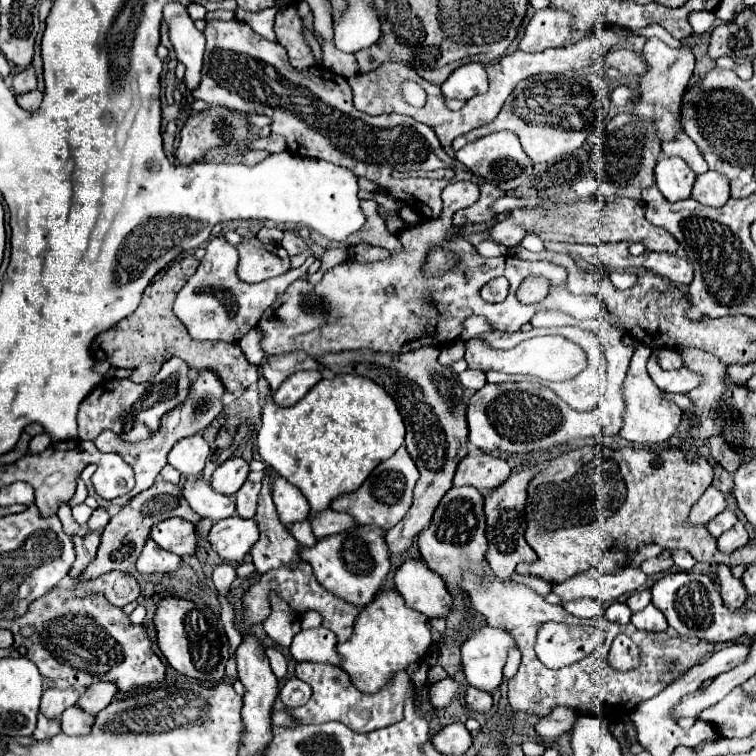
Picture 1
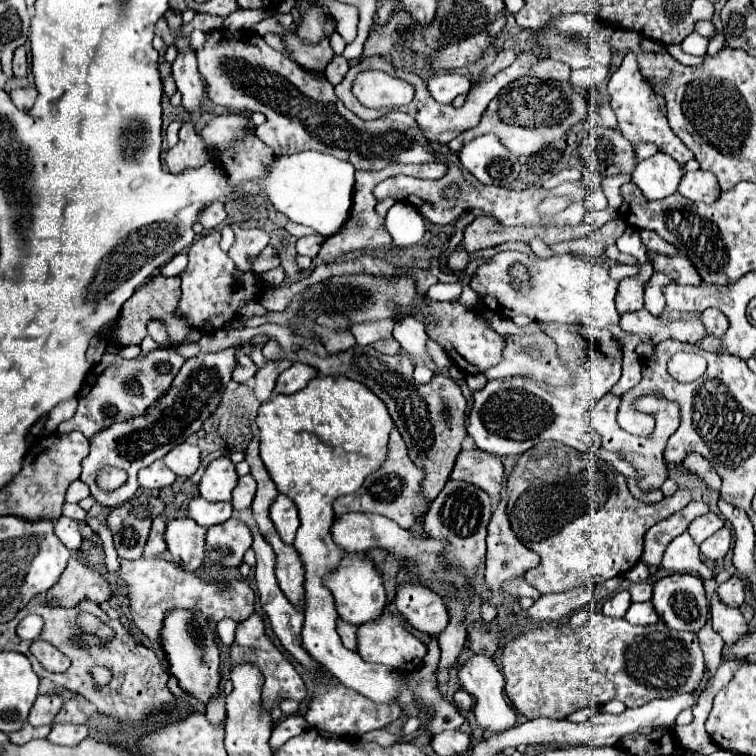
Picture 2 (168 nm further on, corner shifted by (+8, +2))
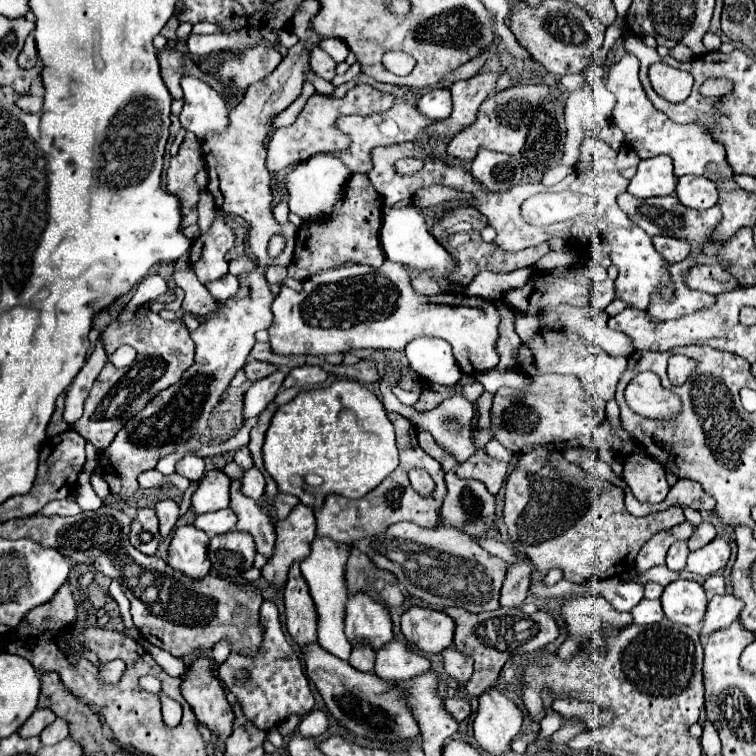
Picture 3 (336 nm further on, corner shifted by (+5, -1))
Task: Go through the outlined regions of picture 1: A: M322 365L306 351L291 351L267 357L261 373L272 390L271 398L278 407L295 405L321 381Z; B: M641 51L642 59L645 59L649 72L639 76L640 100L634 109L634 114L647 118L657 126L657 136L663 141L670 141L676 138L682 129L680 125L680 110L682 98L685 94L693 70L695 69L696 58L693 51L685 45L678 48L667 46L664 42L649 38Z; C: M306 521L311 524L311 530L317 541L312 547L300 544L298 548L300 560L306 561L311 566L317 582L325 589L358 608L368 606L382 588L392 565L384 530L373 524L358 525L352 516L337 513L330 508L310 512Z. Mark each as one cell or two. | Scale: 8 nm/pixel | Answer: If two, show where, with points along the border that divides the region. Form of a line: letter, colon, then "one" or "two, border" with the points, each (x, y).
A: two, border (322, 372), (313, 369), (295, 372), (272, 391)
B: one
C: two, border (356, 526), (350, 526), (342, 531), (317, 539)

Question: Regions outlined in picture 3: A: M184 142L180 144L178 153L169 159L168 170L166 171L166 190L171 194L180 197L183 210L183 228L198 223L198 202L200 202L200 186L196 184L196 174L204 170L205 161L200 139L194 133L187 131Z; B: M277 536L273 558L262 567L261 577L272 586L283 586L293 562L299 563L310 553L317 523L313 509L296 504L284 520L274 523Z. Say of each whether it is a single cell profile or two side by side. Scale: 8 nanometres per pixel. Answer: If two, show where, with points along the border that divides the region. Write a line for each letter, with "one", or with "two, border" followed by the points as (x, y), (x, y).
A: one
B: one

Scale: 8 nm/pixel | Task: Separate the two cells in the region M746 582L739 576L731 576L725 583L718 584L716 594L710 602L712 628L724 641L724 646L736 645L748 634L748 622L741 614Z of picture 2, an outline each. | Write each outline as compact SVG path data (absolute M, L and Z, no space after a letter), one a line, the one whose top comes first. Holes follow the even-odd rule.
M731 576L725 583L718 584L716 594L726 606L740 608L744 603L746 582L739 576Z
M717 594L710 602L712 628L724 641L724 646L736 645L741 638L748 634L748 622L741 614L740 608L726 606Z

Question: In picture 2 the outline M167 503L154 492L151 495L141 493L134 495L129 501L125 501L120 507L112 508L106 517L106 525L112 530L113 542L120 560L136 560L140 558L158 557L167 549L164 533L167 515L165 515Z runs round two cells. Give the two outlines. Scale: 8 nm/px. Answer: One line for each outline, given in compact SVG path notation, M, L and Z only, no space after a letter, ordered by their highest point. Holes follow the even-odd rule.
M154 492L151 495L134 495L120 507L112 508L105 522L112 530L120 560L142 558L153 519L165 515L165 505L167 503Z
M162 515L153 519L142 558L158 557L167 549L167 544L164 539L167 518L167 515Z

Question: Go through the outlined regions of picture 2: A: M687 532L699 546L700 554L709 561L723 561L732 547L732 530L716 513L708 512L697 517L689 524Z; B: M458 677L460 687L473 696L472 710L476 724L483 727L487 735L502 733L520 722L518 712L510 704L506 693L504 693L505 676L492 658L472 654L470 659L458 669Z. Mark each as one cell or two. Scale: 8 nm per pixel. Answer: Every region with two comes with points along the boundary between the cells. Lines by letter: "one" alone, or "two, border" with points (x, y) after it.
A: two, border (724, 526), (710, 535), (697, 545)
B: one

